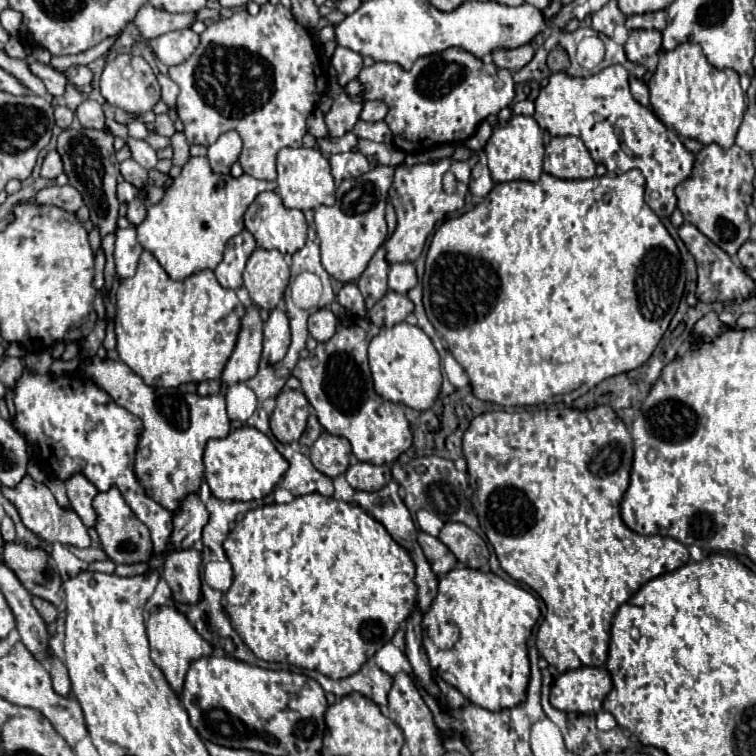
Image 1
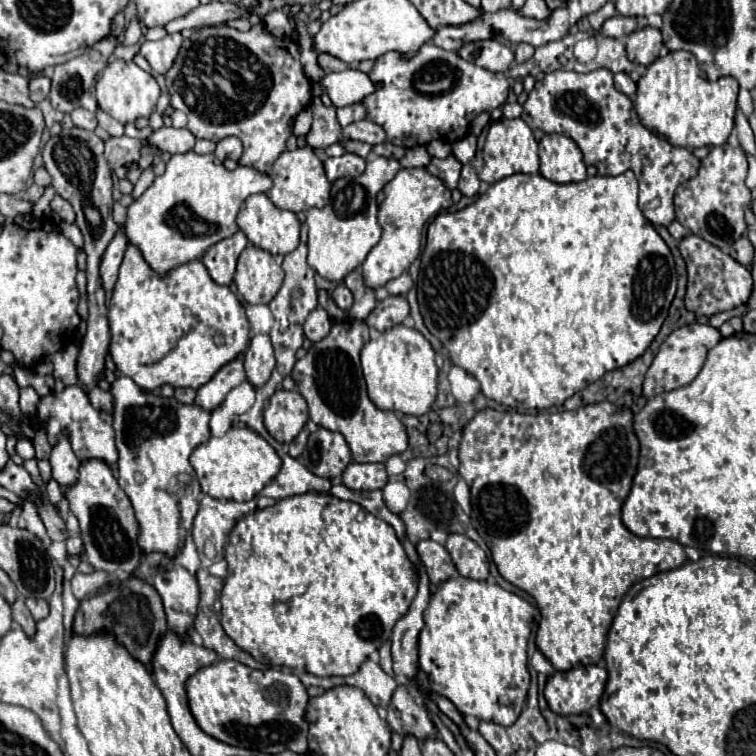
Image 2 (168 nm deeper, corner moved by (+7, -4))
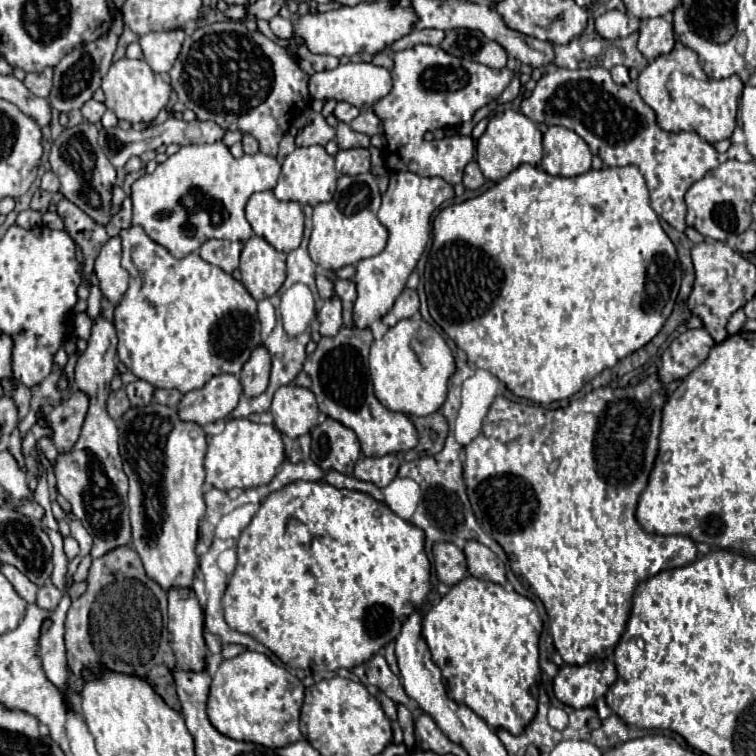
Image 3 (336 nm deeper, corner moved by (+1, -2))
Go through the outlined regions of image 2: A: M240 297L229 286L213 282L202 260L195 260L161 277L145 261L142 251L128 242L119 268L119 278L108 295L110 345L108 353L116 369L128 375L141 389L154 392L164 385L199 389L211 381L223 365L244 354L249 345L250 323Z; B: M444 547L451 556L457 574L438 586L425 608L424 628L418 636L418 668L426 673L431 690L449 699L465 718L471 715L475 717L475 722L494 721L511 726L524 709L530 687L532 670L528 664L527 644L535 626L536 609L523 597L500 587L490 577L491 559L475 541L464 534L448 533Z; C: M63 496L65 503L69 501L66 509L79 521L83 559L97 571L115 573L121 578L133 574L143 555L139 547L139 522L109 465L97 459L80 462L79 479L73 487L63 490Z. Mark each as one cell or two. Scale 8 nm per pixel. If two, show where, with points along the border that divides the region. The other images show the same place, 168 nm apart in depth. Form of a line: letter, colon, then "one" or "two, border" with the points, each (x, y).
A: one
B: two, border (457, 573), (476, 579), (489, 577)
C: one

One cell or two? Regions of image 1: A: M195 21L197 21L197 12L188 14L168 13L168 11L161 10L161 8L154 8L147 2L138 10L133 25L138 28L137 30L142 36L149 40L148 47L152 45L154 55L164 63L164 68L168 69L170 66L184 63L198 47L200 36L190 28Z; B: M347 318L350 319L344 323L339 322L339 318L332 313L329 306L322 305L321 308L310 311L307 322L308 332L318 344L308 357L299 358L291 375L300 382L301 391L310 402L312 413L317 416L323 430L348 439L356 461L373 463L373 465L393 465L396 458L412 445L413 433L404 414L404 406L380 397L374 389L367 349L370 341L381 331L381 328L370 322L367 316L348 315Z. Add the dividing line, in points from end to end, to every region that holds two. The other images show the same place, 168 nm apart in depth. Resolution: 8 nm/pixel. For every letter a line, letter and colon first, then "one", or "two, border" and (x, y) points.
A: two, border (189, 28), (171, 30), (149, 40)
B: two, border (339, 322), (336, 325), (334, 334), (328, 340), (318, 343)

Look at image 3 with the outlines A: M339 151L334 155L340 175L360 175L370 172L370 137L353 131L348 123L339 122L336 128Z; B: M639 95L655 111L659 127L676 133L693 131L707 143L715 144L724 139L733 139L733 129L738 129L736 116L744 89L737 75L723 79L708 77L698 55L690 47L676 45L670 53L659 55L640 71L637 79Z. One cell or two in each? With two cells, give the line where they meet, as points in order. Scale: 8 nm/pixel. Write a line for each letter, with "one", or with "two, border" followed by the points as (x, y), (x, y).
A: two, border (368, 149), (366, 147), (353, 147), (339, 150)
B: one

